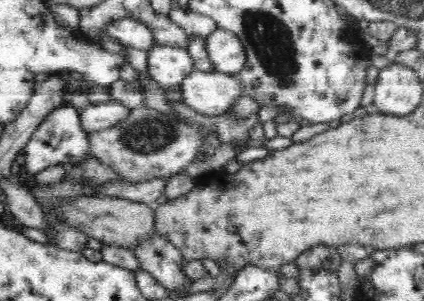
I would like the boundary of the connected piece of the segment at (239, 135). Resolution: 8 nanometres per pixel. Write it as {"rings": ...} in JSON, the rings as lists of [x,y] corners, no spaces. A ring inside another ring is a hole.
{"rings":[[[169,102],[168,104],[183,119],[195,121],[199,123],[202,128],[215,131],[220,144],[232,143],[232,145],[236,147],[236,154],[249,149],[244,143],[246,143],[246,139],[250,138],[250,131],[252,131],[256,125],[262,124],[260,123],[258,114],[252,114],[247,118],[236,118],[236,116],[230,116],[230,114],[207,116],[194,111],[194,108],[190,108],[185,104]]]}

